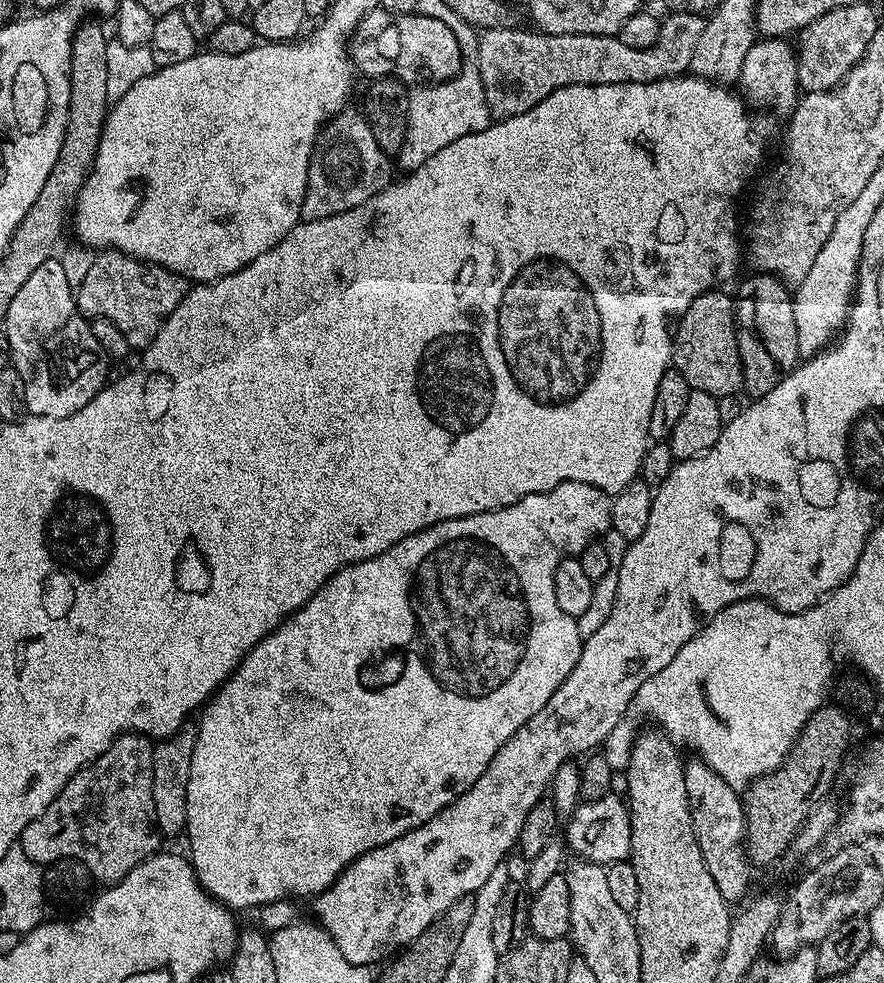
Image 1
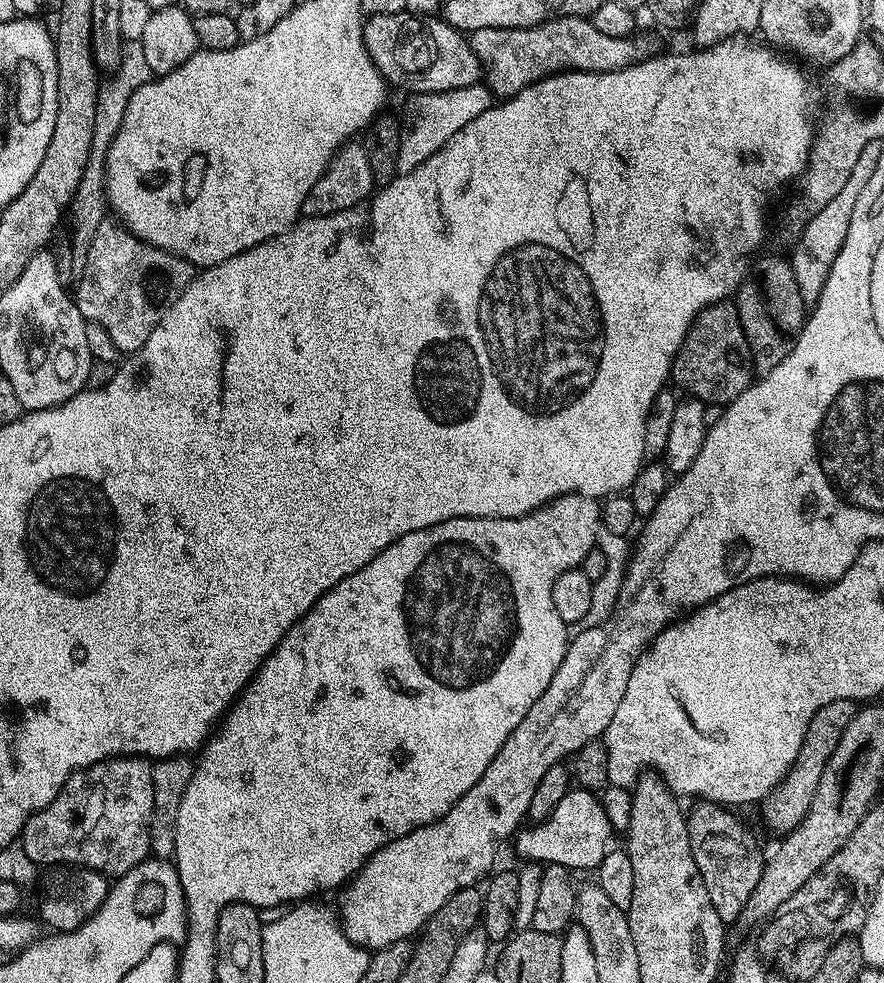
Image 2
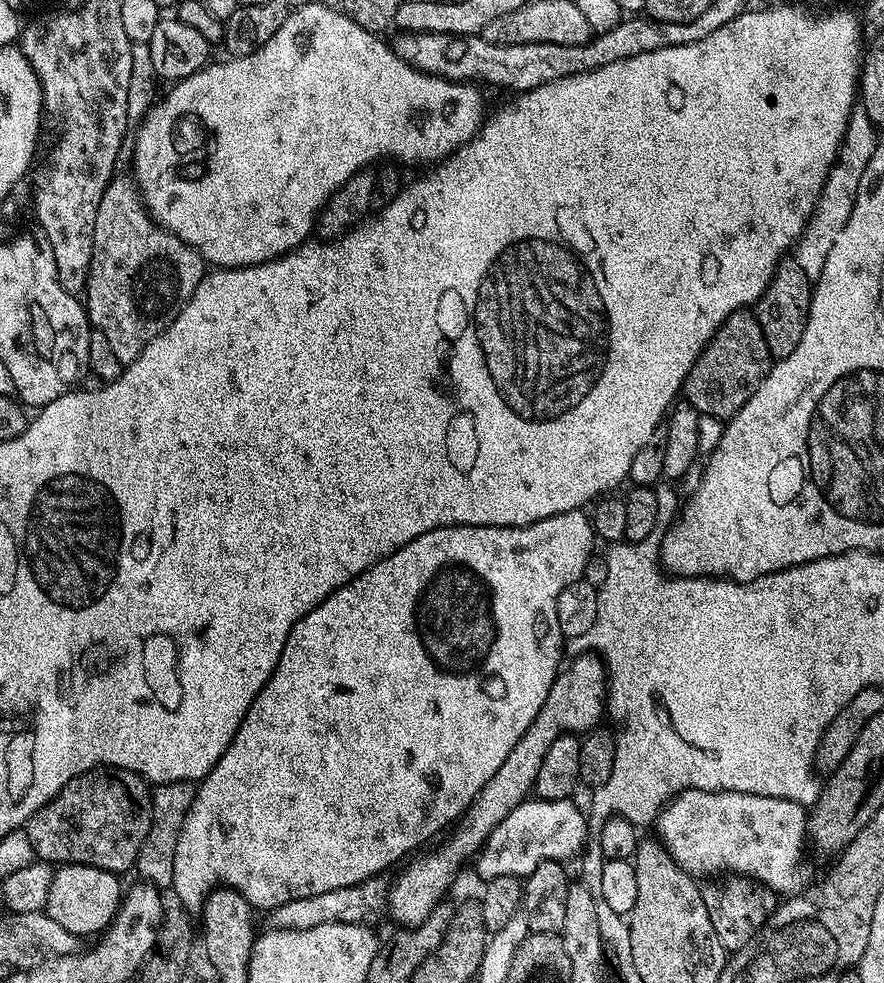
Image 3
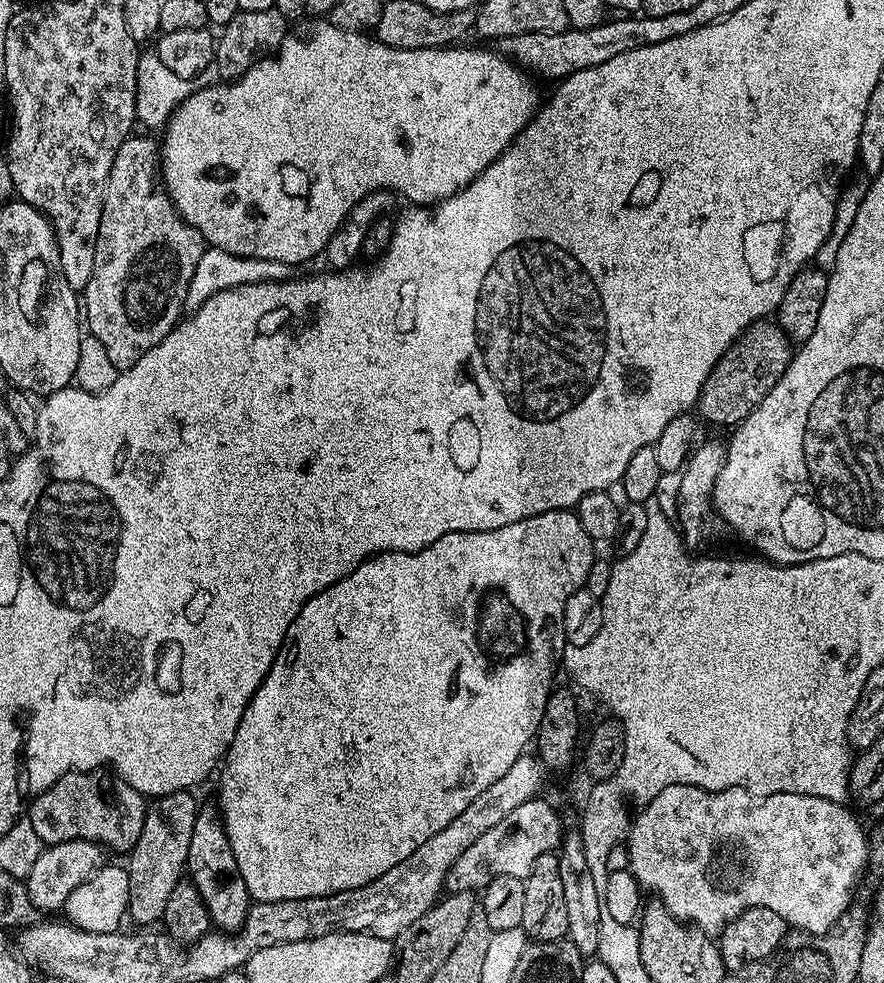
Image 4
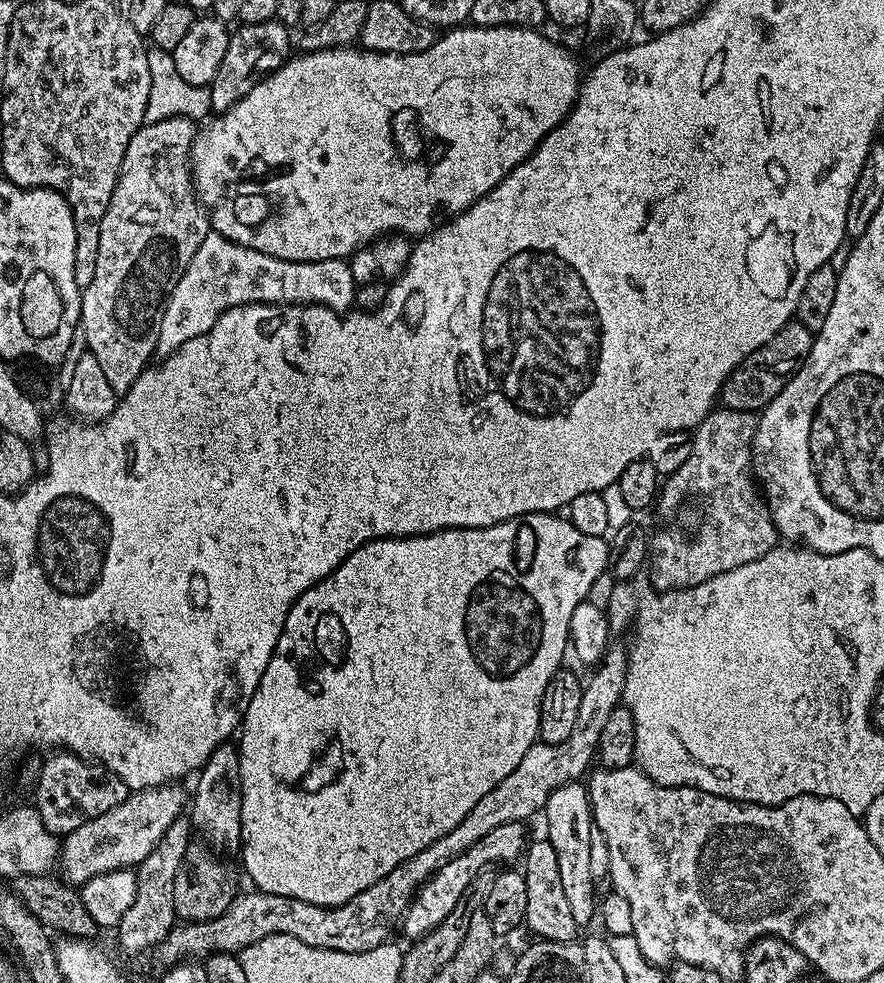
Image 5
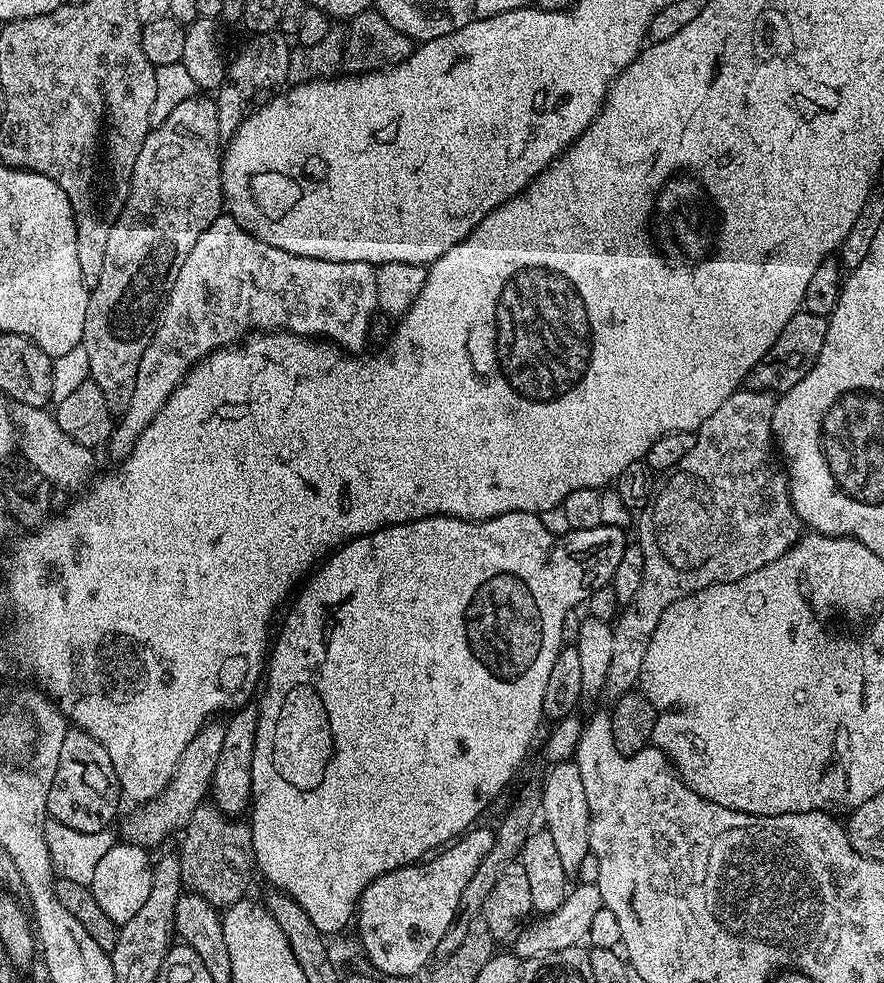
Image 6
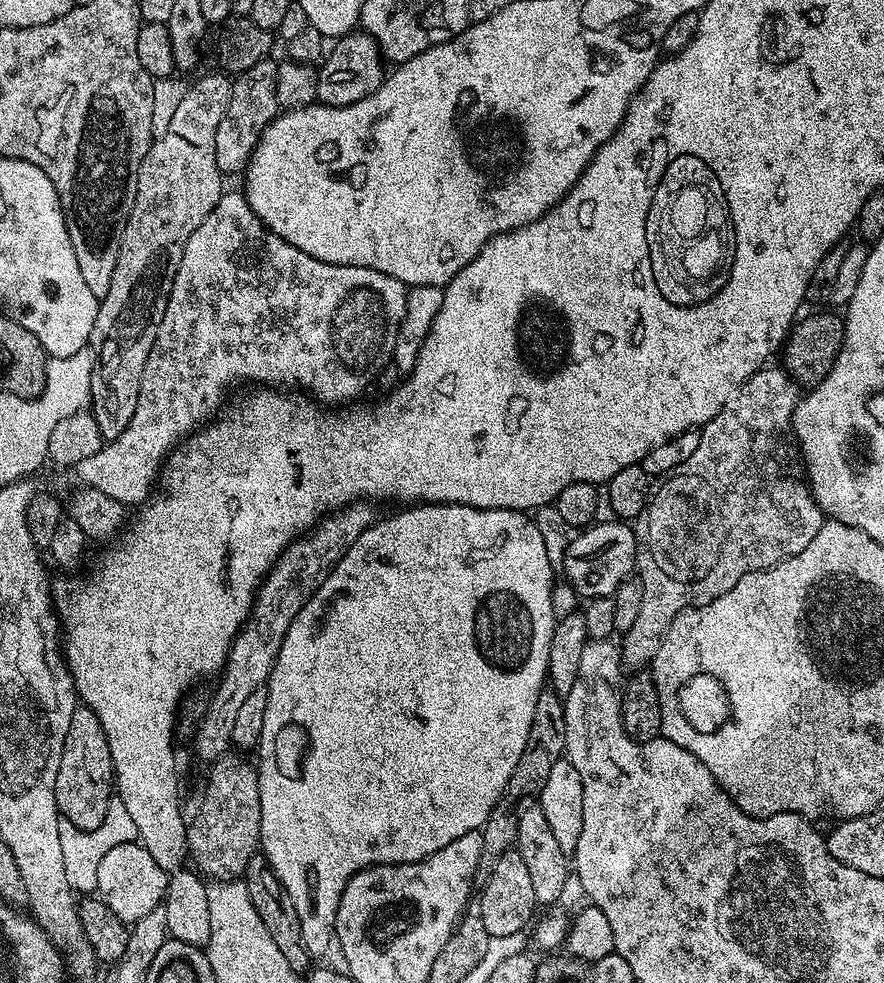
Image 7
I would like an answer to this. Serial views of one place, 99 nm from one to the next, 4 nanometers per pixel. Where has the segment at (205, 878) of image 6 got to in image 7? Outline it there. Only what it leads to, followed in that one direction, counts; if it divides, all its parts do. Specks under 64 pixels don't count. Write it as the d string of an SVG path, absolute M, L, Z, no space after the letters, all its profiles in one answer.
M225 754L211 765L208 785L204 788L204 801L196 808L196 817L187 821L188 854L197 873L203 874L209 881L239 880L246 866L260 848L262 830L262 802L260 801L259 771L255 763L243 760L240 756Z

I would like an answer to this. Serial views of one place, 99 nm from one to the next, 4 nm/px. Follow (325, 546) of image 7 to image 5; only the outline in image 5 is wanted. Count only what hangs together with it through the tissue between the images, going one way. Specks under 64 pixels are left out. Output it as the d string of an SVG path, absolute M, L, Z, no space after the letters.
M173 782L157 788L129 791L128 797L118 806L106 810L106 814L83 820L78 830L63 837L59 875L73 886L82 886L90 882L90 878L98 878L98 874L106 874L110 870L135 869L146 858L146 854L154 850L162 834L170 830L173 822L185 815L190 796L186 788L184 792L184 786L183 783Z

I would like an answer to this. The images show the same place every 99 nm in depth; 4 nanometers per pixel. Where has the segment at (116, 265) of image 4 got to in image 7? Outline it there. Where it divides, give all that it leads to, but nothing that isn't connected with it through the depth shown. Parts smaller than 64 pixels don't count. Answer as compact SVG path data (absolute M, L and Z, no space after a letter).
M216 72L202 77L193 88L191 86L185 91L166 134L153 139L146 158L142 158L142 166L138 166L134 206L124 224L118 250L118 266L114 266L110 290L106 290L106 294L100 297L98 318L94 318L90 341L94 358L94 371L90 382L90 411L98 422L98 430L105 441L118 438L118 434L122 434L122 430L130 426L130 418L134 418L134 410L138 406L138 390L142 386L142 370L146 370L146 358L150 358L162 314L166 314L174 274L178 274L178 262L182 262L182 250L186 250L190 234L194 234L194 230L198 230L198 226L206 222L210 210L214 210L222 195L222 173L214 158L214 134L218 134L218 122L222 122L230 106L232 80L227 75Z

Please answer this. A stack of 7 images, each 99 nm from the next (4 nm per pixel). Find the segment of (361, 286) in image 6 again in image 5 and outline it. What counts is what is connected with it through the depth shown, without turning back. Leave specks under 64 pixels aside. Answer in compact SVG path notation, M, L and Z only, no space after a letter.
M209 231L194 258L190 258L190 266L186 266L182 278L178 278L178 286L174 286L168 296L155 355L163 358L174 354L190 338L209 332L220 315L234 306L321 304L344 314L353 307L356 291L358 285L347 259L290 262L262 254L262 250L250 250L250 246L238 246L238 242L230 242L230 238L222 238Z

